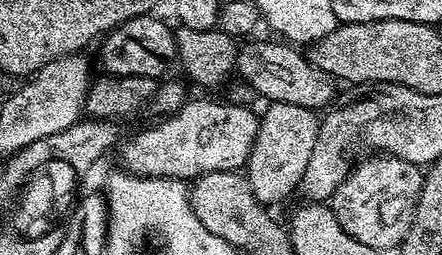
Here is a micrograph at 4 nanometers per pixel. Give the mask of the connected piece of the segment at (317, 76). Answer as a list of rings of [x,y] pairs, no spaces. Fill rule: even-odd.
[[[283,40],[275,42],[251,42],[240,49],[237,54],[237,74],[244,82],[248,82],[259,94],[260,99],[268,103],[284,102],[297,104],[301,108],[318,111],[319,106],[326,107],[332,101],[332,79],[328,78],[321,68],[317,68],[307,59],[306,53],[299,54],[294,45]],[[328,101],[328,102],[327,102]],[[327,102],[327,103],[326,103]]]

